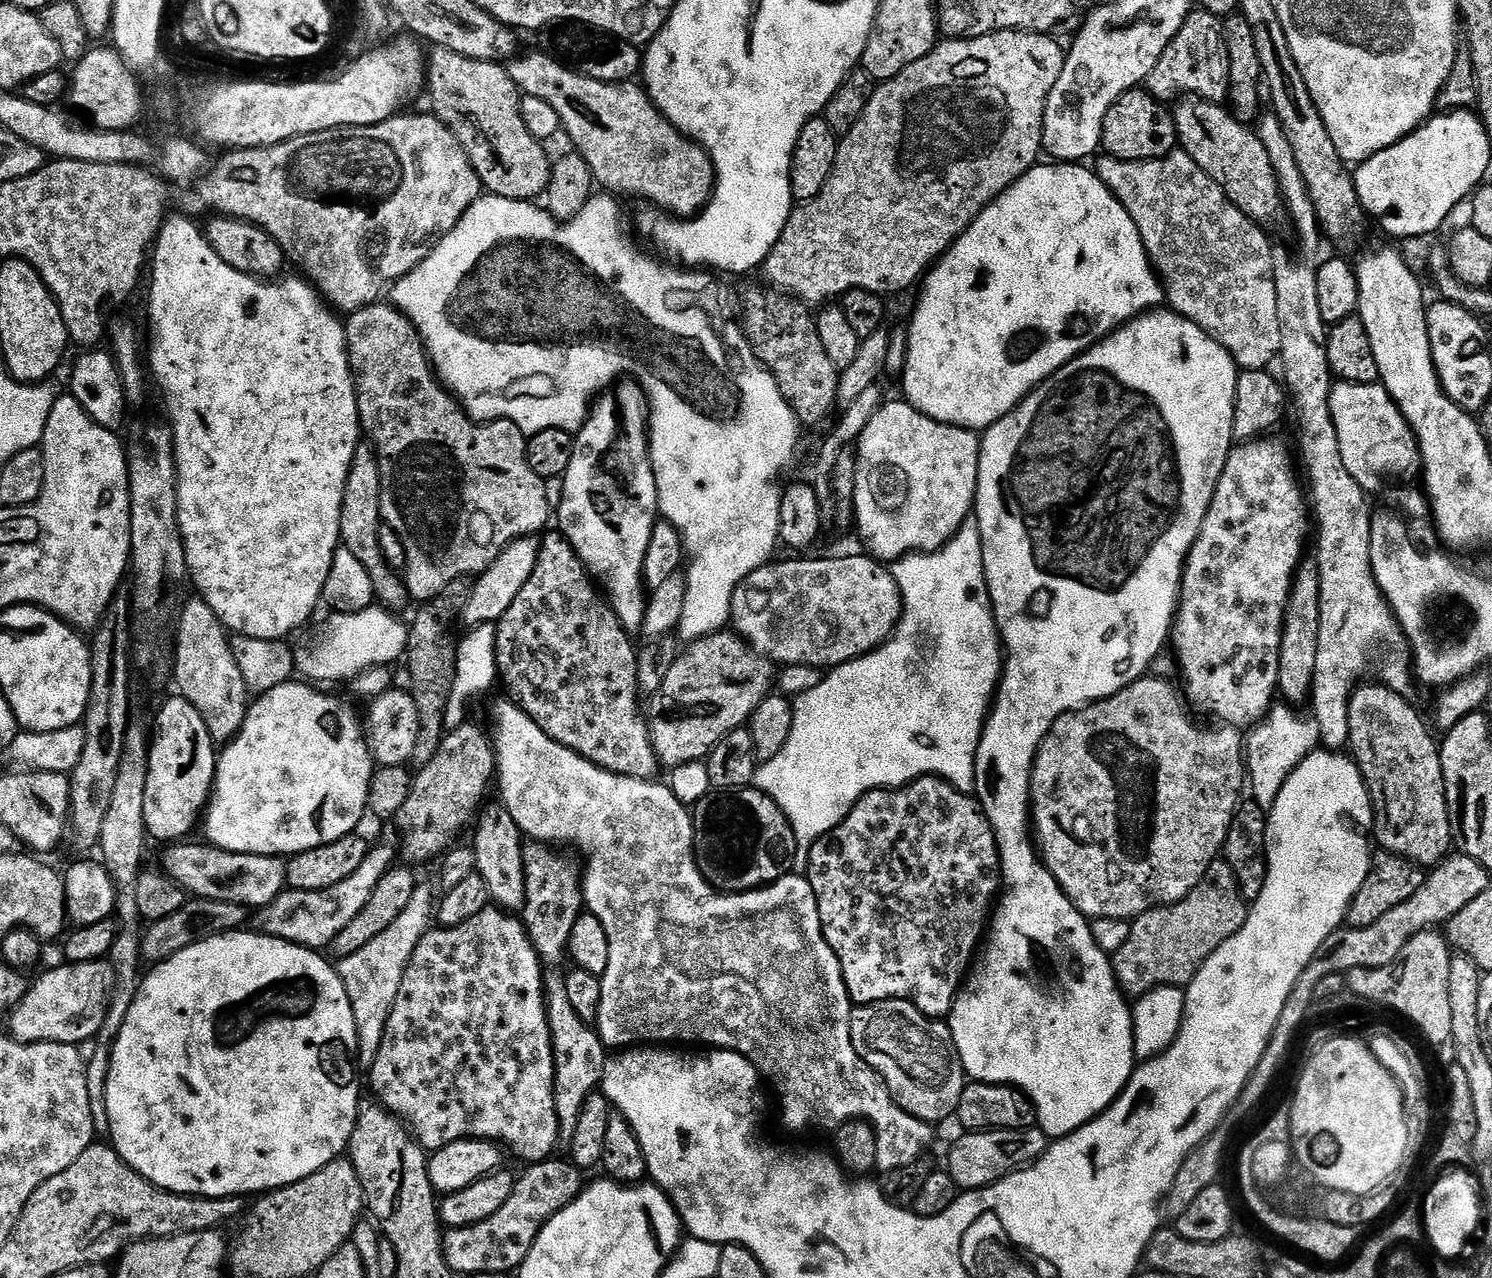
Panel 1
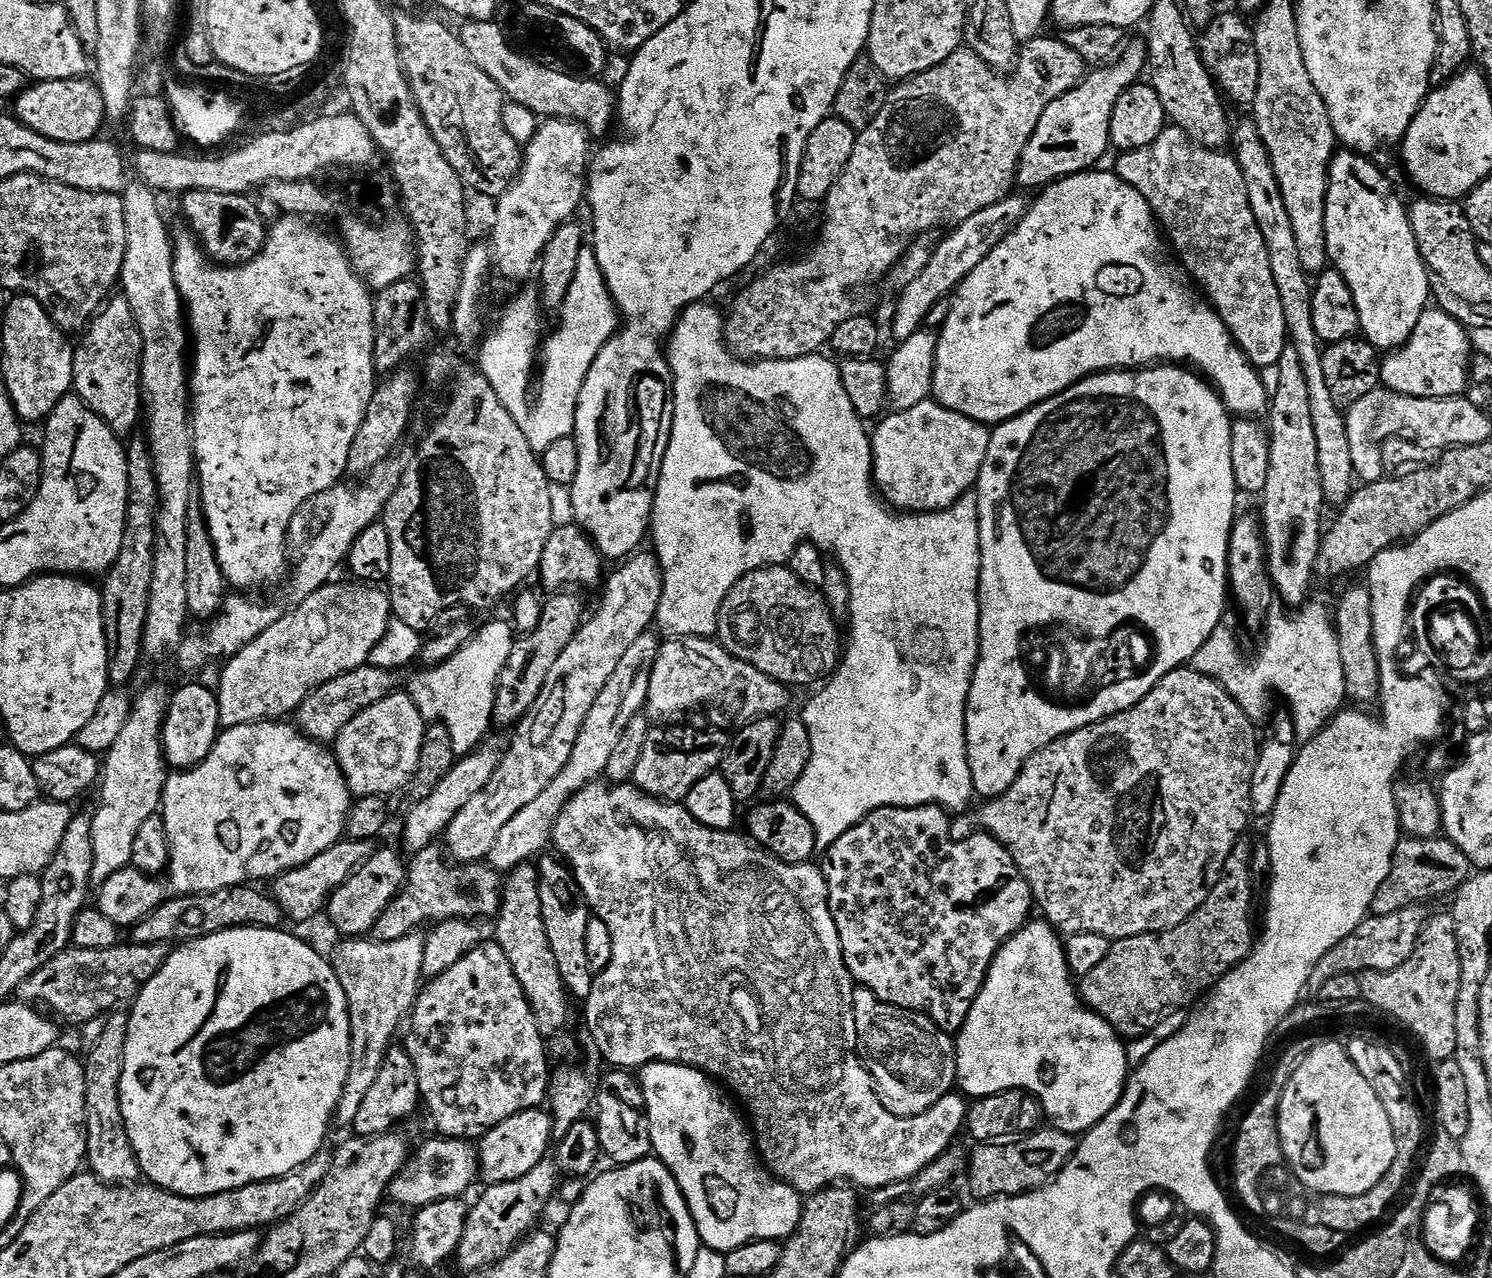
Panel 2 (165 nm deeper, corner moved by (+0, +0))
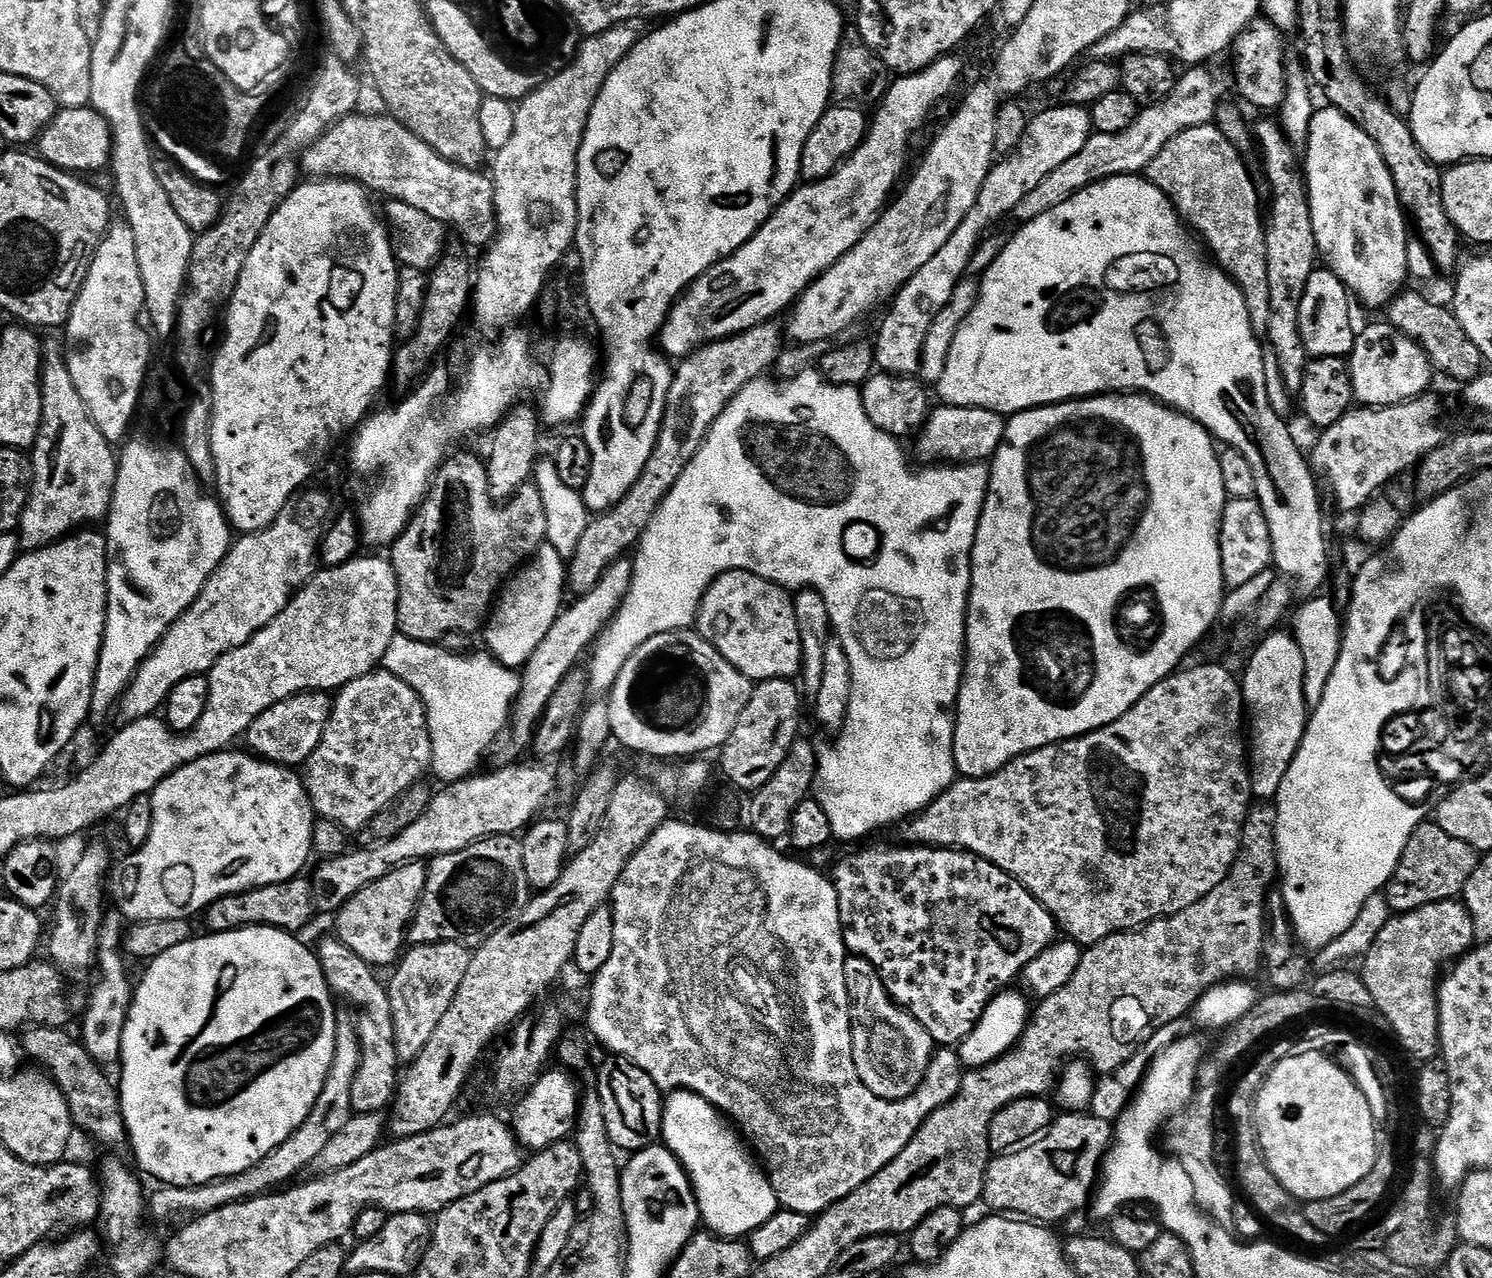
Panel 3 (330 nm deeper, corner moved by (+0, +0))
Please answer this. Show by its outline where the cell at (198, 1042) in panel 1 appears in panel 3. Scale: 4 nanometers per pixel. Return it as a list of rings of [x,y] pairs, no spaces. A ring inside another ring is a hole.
[[[239,928],[233,932],[203,935],[182,942],[182,946],[174,946],[174,950],[166,950],[166,954],[145,967],[148,969],[145,970],[140,985],[135,985],[132,1005],[128,1007],[118,1061],[118,1093],[121,1114],[127,1128],[127,1143],[132,1143],[132,1152],[140,1163],[139,1171],[144,1171],[146,1175],[160,1180],[156,1182],[170,1188],[197,1188],[227,1176],[242,1174],[242,1170],[250,1170],[258,1162],[262,1162],[262,1158],[266,1158],[279,1144],[286,1142],[286,1138],[290,1138],[306,1122],[322,1094],[335,1054],[337,1005],[324,981],[320,961],[311,947],[307,948],[300,938],[280,928]]]

